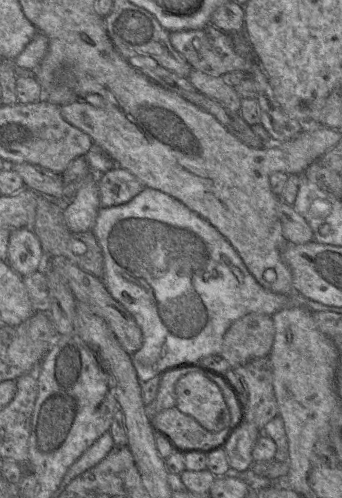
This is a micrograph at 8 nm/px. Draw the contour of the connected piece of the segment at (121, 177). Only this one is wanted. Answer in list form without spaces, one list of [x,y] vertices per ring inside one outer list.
[[[115,165],[98,176],[100,208],[129,202],[144,188],[144,184],[128,170]]]

